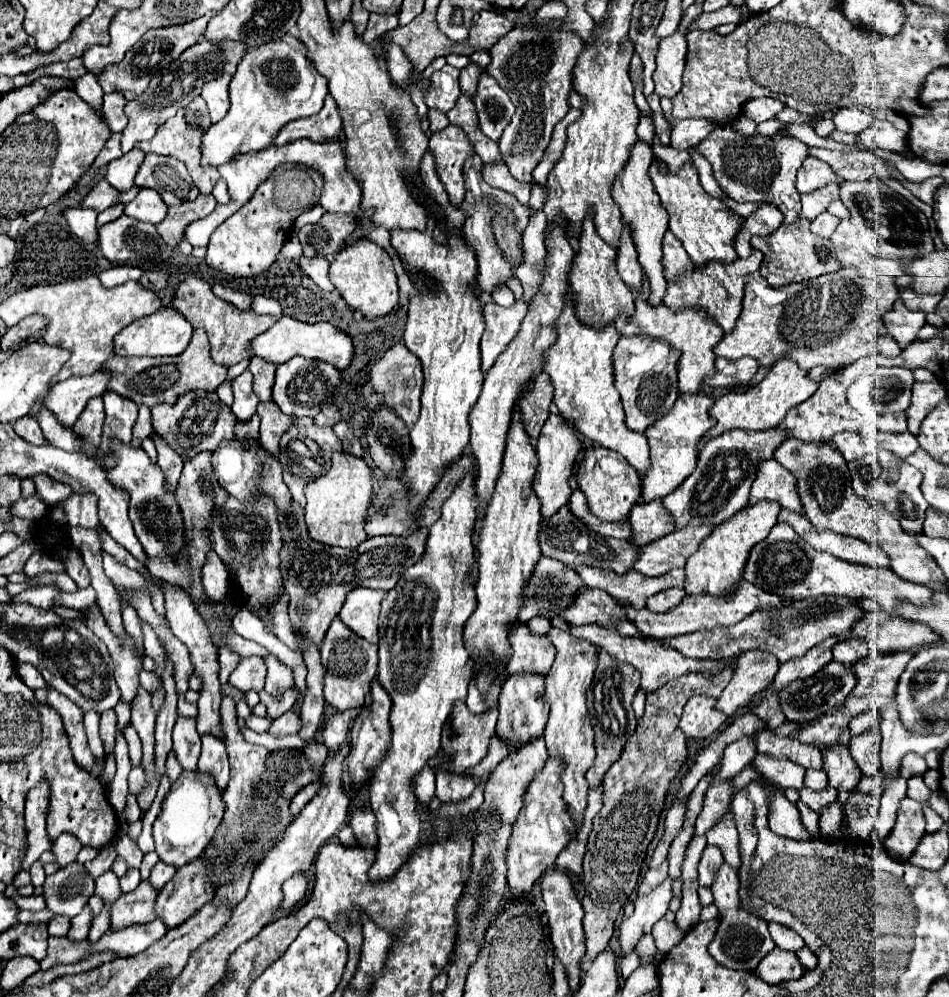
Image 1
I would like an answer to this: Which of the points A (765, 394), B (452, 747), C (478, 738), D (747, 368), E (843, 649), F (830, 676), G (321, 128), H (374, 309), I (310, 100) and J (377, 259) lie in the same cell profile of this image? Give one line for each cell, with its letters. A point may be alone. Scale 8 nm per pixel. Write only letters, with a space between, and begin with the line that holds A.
A
B C
D
E
F
G
H J
I

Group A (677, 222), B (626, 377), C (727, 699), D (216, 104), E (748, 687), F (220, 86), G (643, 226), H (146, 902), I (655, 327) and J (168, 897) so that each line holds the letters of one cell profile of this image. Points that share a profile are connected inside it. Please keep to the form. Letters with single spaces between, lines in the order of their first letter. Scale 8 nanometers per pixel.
A
B
C E
D F
G
H
I
J

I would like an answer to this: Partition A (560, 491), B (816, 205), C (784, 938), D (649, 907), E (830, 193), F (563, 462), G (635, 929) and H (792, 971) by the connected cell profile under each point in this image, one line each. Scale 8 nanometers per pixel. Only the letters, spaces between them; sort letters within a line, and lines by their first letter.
A F
B E
C
D G
H

